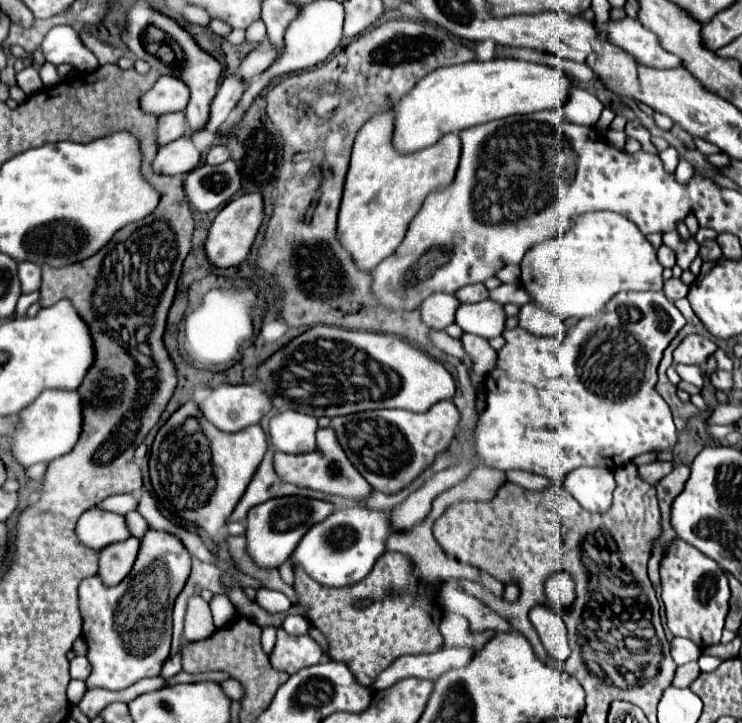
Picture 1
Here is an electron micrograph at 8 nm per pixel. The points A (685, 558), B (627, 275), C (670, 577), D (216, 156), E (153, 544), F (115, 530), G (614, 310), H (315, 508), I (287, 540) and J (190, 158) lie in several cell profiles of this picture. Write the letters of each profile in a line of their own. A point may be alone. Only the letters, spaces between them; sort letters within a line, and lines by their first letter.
A C
B
D
E
F
G
H I
J

